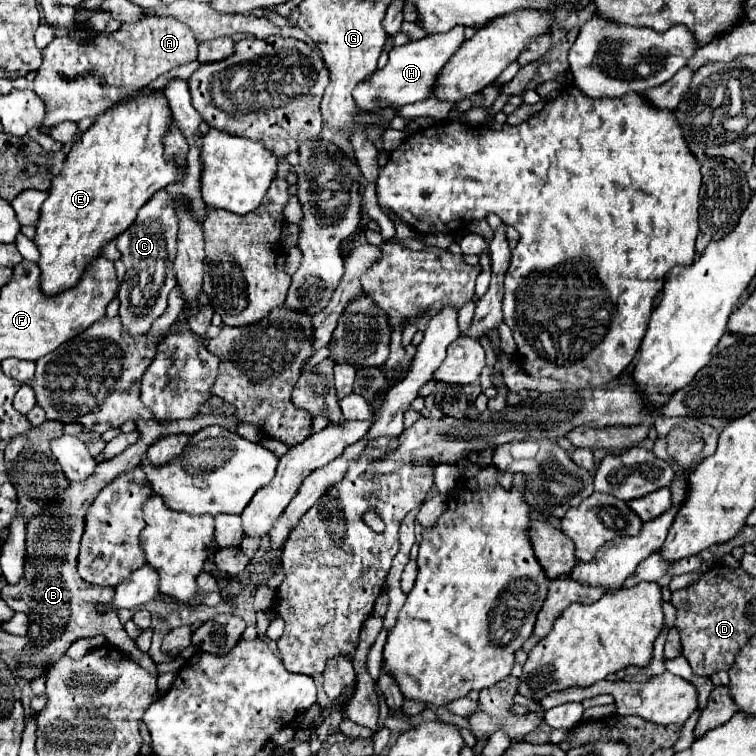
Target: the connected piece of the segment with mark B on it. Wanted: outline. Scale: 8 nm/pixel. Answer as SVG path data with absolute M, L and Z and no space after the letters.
M197 416L191 420L181 420L181 422L169 422L169 424L157 424L155 420L141 420L137 422L137 430L141 434L141 442L129 446L125 452L121 452L119 456L105 460L101 464L97 464L95 472L85 480L85 482L69 482L69 486L65 488L65 492L57 498L57 502L53 502L53 506L49 506L49 510L43 510L39 516L31 518L27 524L27 538L25 538L25 556L27 564L23 568L23 576L15 586L3 586L1 588L1 598L7 602L7 606L11 610L17 612L25 612L29 616L29 646L21 656L17 674L19 678L31 682L43 674L47 674L49 666L55 664L61 654L65 654L65 650L81 638L91 638L91 636L105 636L109 644L117 646L121 652L127 652L129 658L137 658L137 662L141 662L147 670L153 670L157 674L155 662L151 660L149 654L143 654L135 642L127 636L127 632L123 630L119 618L115 614L103 614L101 618L97 618L97 614L93 614L93 602L109 602L109 598L113 596L113 588L109 586L89 586L87 582L83 582L77 574L77 552L79 552L79 542L83 536L83 528L85 528L85 516L87 516L87 508L93 502L93 498L103 490L103 486L107 486L113 478L131 472L133 468L139 466L141 462L141 454L147 452L147 448L155 442L155 438L163 438L169 434L195 434L197 430L209 426L209 424L219 424L219 426L239 426L241 422L235 416Z

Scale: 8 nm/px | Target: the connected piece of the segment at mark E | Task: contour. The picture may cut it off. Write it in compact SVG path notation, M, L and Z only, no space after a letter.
M163 92L137 98L123 98L117 106L101 114L95 124L81 136L81 140L75 142L75 146L67 154L61 172L51 182L49 196L41 206L39 220L35 226L33 242L41 254L37 262L41 270L39 288L45 296L55 296L75 286L85 274L87 266L93 262L93 258L101 256L103 246L107 246L135 222L141 206L157 190L177 180L177 168L163 156L163 136L171 122L173 116Z

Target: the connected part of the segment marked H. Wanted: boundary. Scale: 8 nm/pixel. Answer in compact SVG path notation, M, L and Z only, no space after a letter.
M455 26L449 32L427 34L425 38L421 38L417 42L409 42L405 46L395 46L389 52L387 66L377 70L371 78L361 82L353 90L355 104L365 112L373 112L373 110L393 108L393 106L401 108L405 104L429 98L433 94L433 84L437 80L437 74L441 72L445 62L449 62L449 58L457 52L457 48L463 44L463 40L465 40L463 30L465 30L463 26Z

